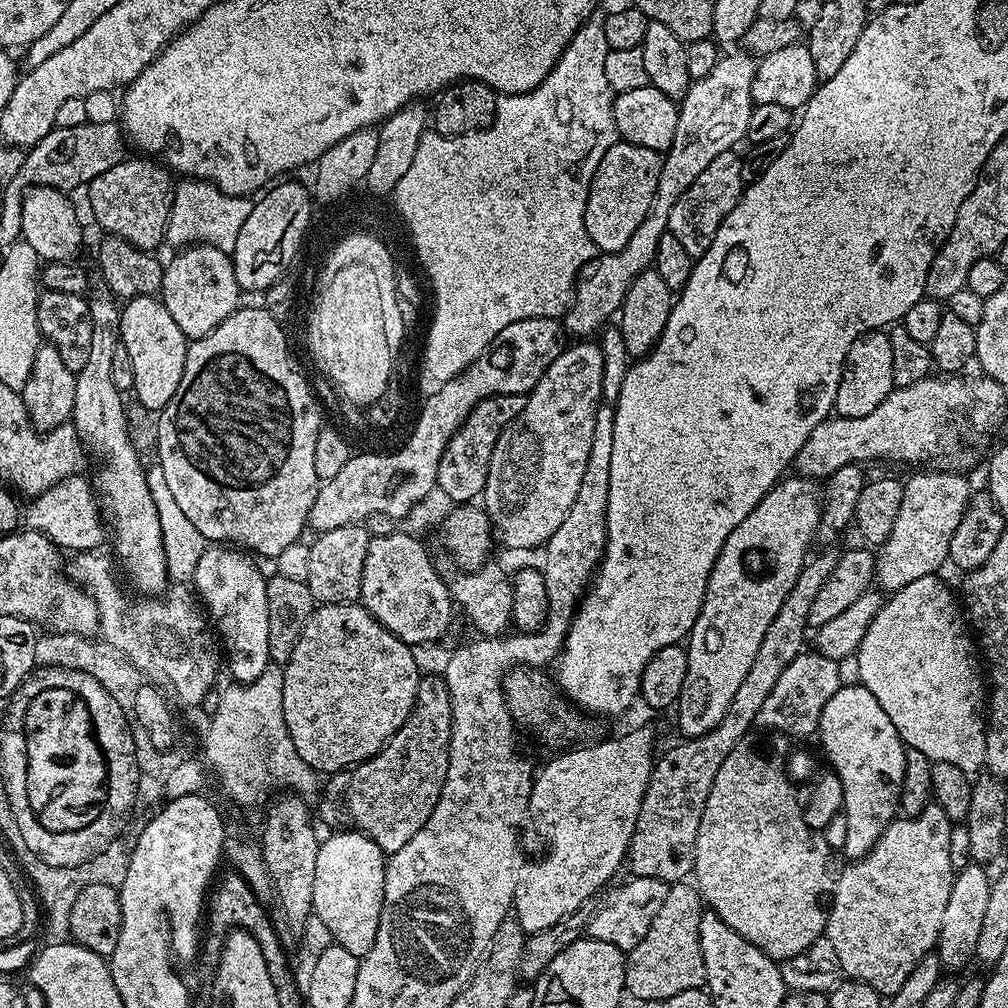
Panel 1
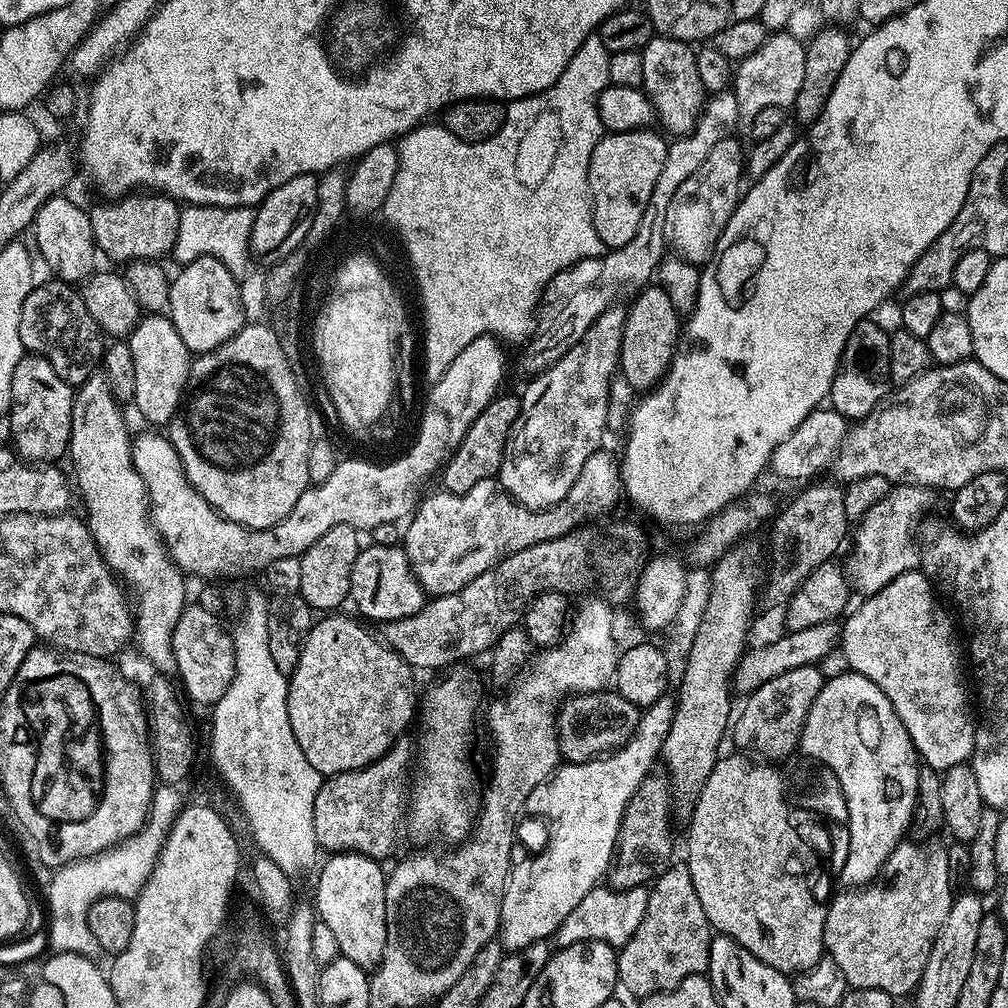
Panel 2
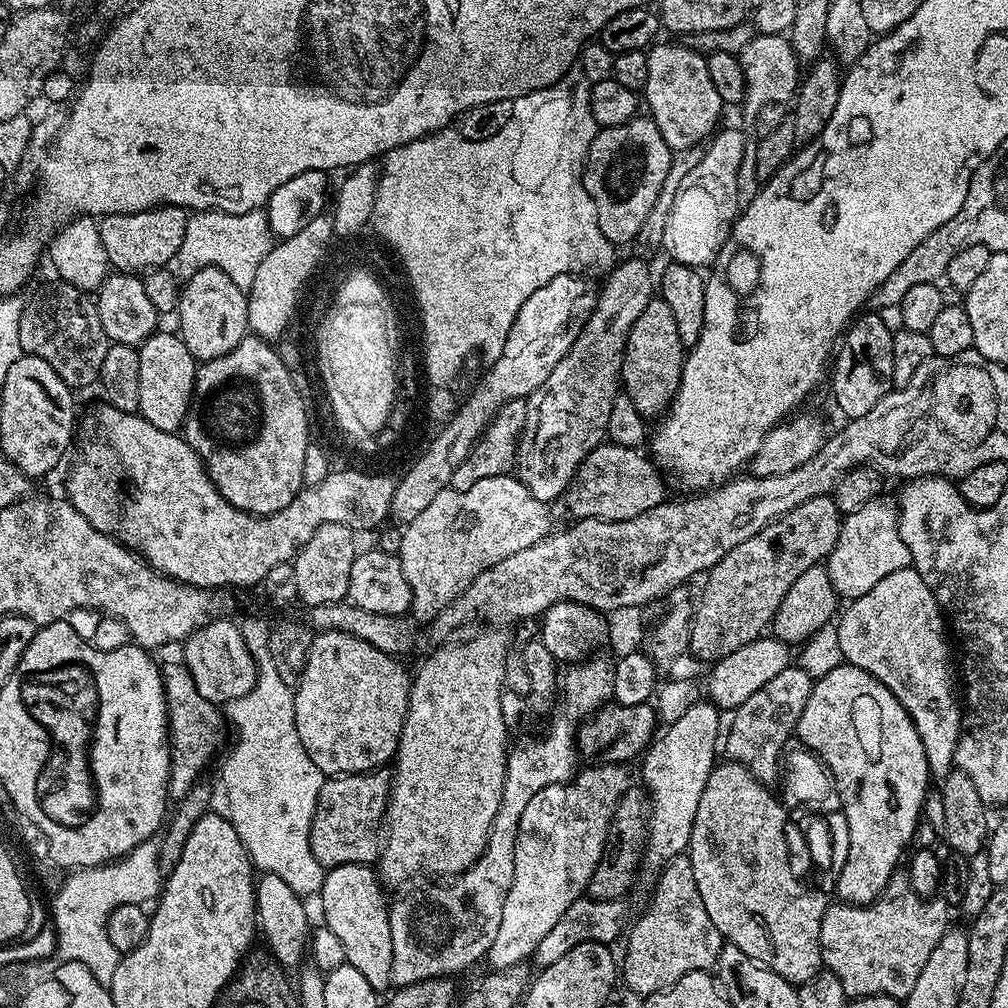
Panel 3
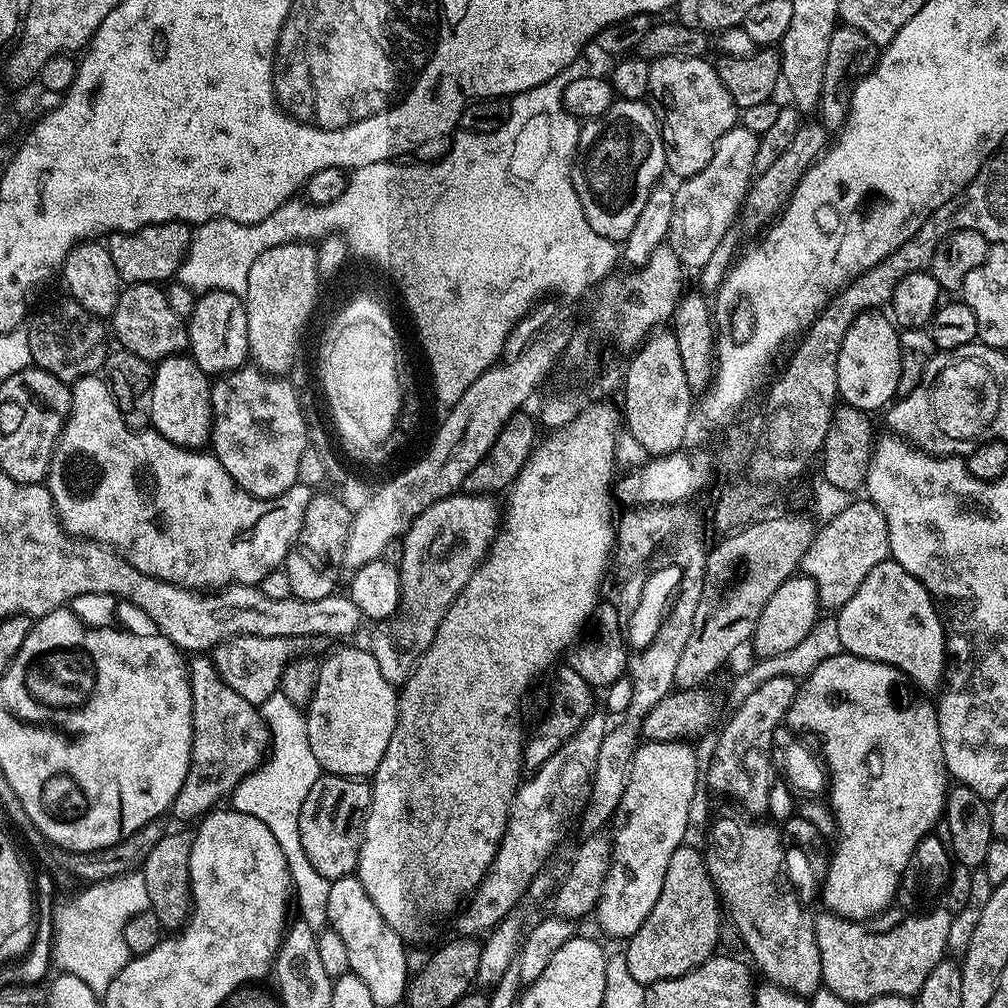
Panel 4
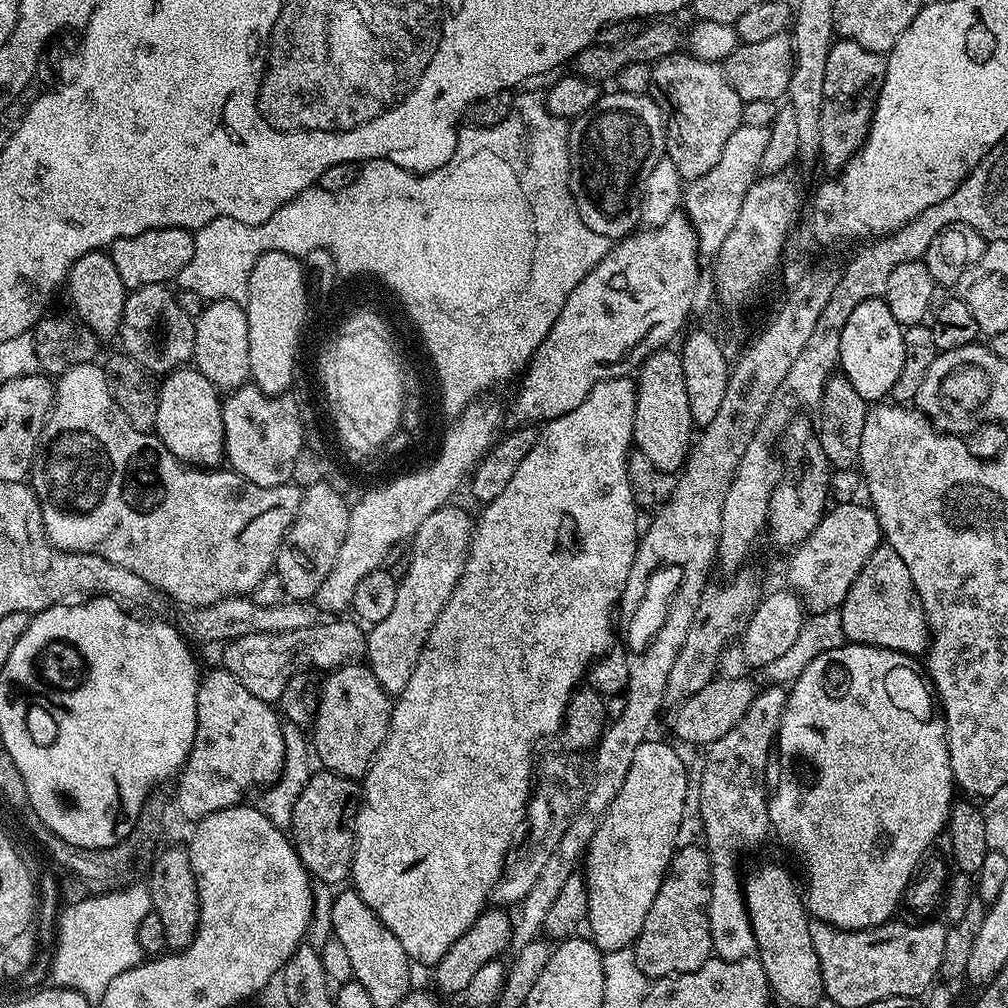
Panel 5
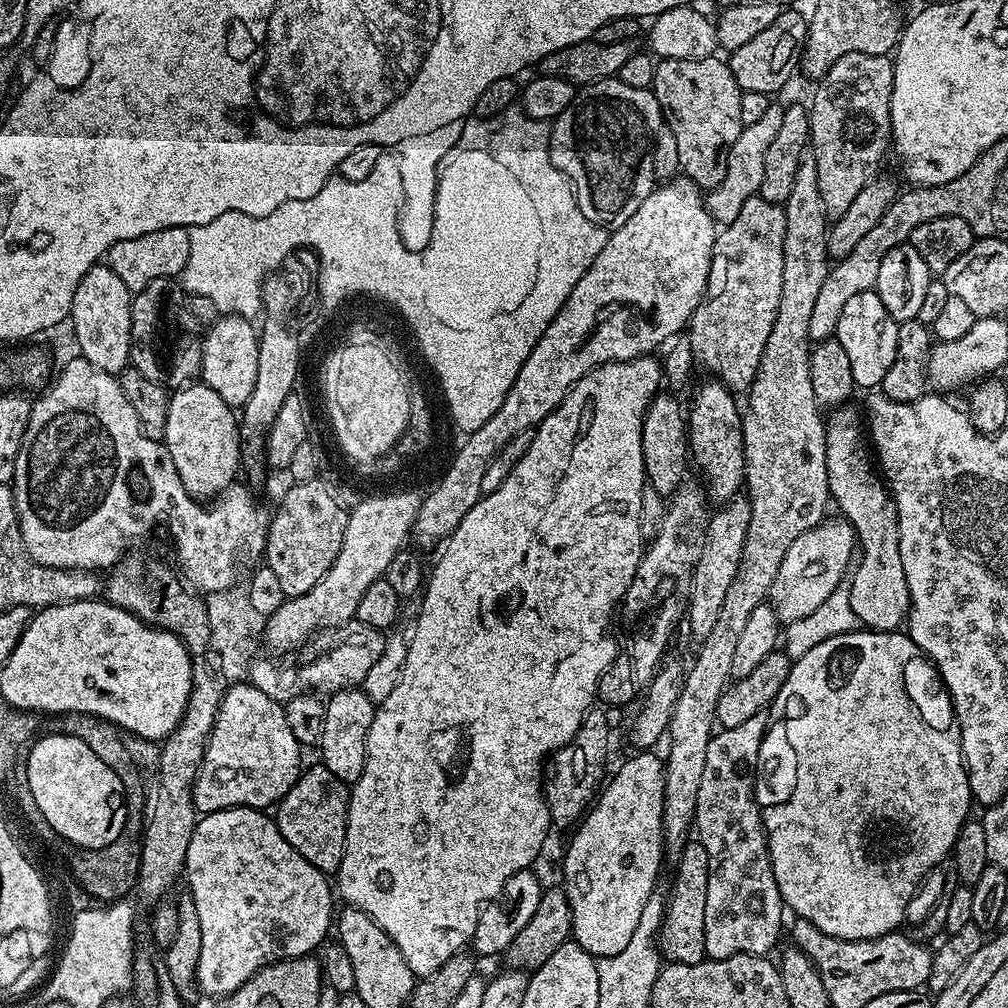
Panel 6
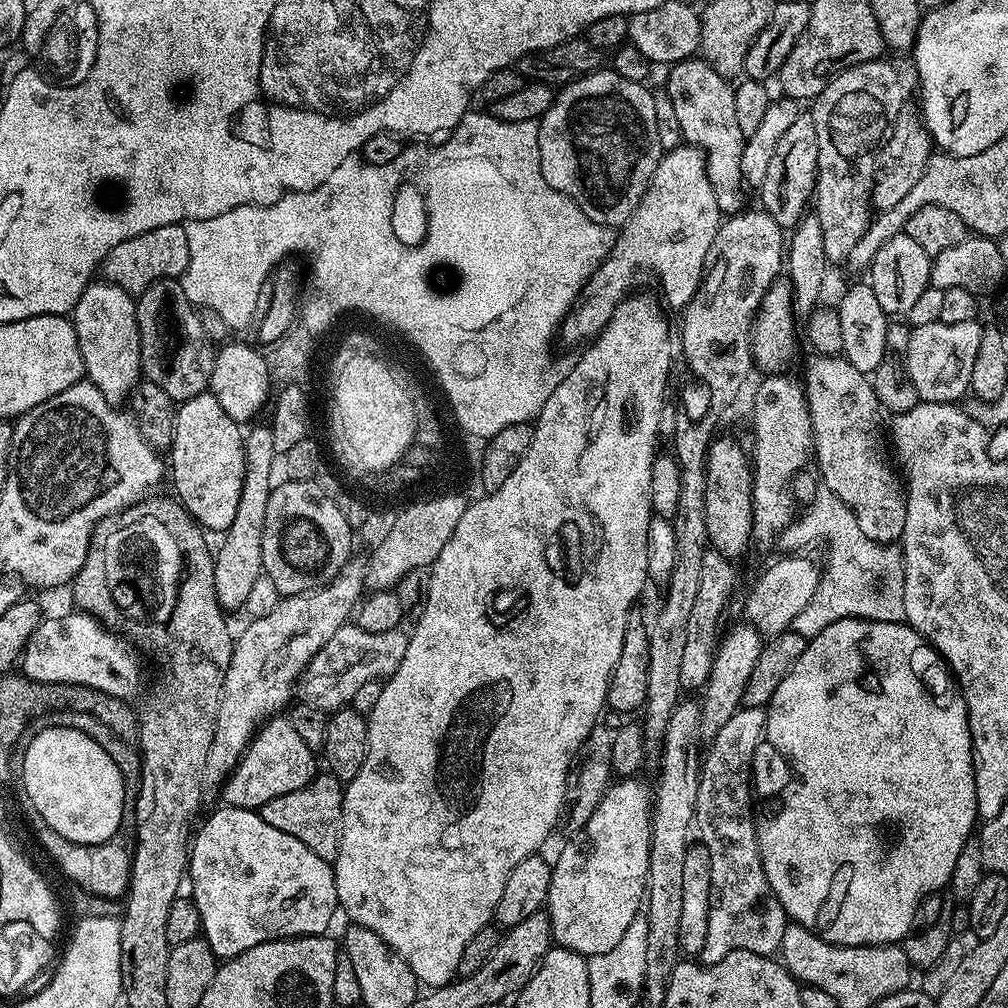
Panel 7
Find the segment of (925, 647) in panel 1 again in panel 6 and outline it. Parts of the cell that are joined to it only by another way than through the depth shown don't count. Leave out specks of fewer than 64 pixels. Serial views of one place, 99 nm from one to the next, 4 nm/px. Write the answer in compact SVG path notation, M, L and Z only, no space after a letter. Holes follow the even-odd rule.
M836 406L831 409L826 420L826 466L828 467L828 495L831 503L840 507L839 515L847 520L856 531L858 541L858 563L851 573L852 584L847 585L850 606L854 610L857 621L865 629L874 632L897 631L907 621L910 611L906 574L902 570L902 554L900 553L900 523L896 502L892 499L885 481L878 475L873 461L860 447L866 440L860 437L862 432L862 416L849 406Z

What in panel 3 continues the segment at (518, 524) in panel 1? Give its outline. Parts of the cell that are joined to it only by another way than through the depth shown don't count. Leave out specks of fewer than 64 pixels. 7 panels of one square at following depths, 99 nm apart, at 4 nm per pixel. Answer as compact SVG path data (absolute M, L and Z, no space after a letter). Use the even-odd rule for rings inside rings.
M621 259L607 273L608 281L604 289L599 289L596 297L596 309L588 316L582 326L578 338L570 346L570 350L550 370L550 378L542 382L542 386L535 388L526 397L526 426L520 435L520 445L516 451L516 466L514 475L517 480L534 494L534 498L545 502L555 502L565 495L569 484L576 479L576 472L580 463L590 455L594 449L605 443L610 422L610 410L614 407L614 398L621 395L622 362L626 350L626 338L630 334L630 326L638 322L638 314L646 310L648 303L654 299L654 280L648 277L648 264L644 260Z

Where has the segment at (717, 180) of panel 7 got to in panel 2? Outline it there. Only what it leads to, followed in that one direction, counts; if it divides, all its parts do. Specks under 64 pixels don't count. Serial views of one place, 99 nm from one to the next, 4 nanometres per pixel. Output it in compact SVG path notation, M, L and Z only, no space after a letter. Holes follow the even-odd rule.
M656 34L642 49L640 57L644 79L642 91L648 95L655 119L661 124L659 127L665 133L672 132L673 137L685 136L696 124L706 99L702 78L698 78L698 62L693 45L683 40L676 40L672 36Z

